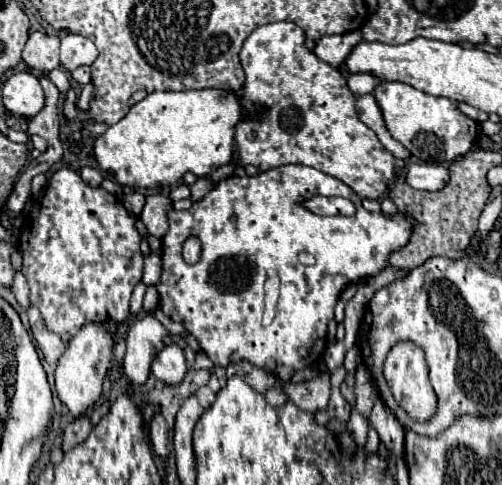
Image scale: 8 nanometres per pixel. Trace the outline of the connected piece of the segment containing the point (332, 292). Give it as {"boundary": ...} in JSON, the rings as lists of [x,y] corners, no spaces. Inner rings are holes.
{"boundary":[[[279,166],[279,168],[271,168],[271,170],[265,170],[261,174],[255,174],[255,176],[231,176],[231,178],[225,178],[219,182],[219,186],[215,186],[203,200],[195,202],[189,210],[183,210],[183,212],[177,212],[177,210],[171,210],[169,212],[169,230],[167,234],[163,236],[163,274],[161,274],[161,282],[157,284],[157,290],[159,290],[159,304],[161,304],[161,310],[165,312],[165,316],[169,316],[173,322],[179,322],[187,328],[187,332],[191,332],[197,342],[201,342],[201,350],[213,360],[215,366],[227,366],[227,362],[239,362],[239,360],[249,360],[251,364],[259,366],[259,368],[269,368],[271,372],[275,372],[279,378],[285,378],[289,380],[297,370],[303,370],[307,368],[309,364],[317,362],[327,346],[325,338],[327,338],[327,324],[329,320],[333,318],[333,308],[339,300],[339,294],[341,294],[341,288],[345,288],[349,282],[355,284],[357,280],[361,278],[369,278],[369,276],[377,276],[381,270],[385,270],[389,266],[389,256],[391,252],[397,252],[397,248],[403,248],[405,244],[409,244],[411,240],[411,232],[413,228],[417,226],[417,220],[413,216],[409,216],[407,212],[395,212],[393,216],[387,216],[383,212],[367,212],[363,206],[361,206],[361,200],[359,196],[349,188],[345,186],[343,182],[339,182],[337,178],[333,176],[327,176],[315,168],[309,168],[309,166]],[[315,194],[321,194],[321,196],[343,196],[343,198],[349,198],[353,204],[355,204],[355,214],[353,216],[317,216],[313,214],[309,208],[305,208],[303,204],[313,198]],[[189,234],[195,234],[199,236],[201,240],[201,260],[197,264],[185,264],[185,260],[181,260],[181,242],[189,236]],[[267,268],[277,268],[279,270],[279,278],[281,278],[281,296],[279,296],[279,304],[277,304],[277,314],[275,314],[275,320],[269,324],[269,326],[263,326],[261,324],[261,284],[265,282],[265,270]]]}

